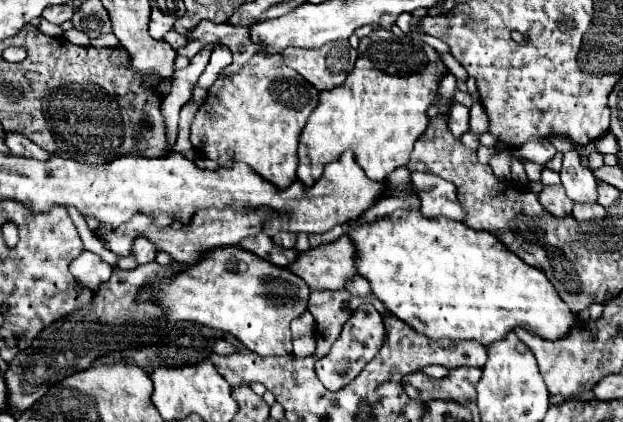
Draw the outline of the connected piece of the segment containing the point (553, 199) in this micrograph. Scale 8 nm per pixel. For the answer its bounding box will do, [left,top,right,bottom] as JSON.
[539,185,573,217]

